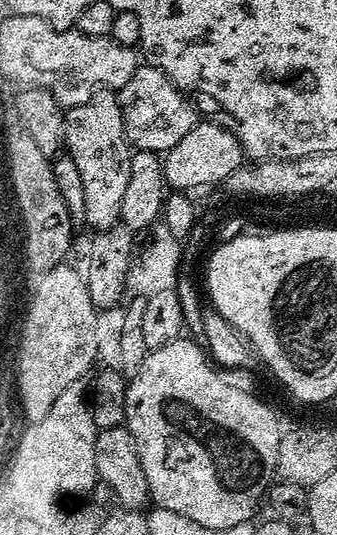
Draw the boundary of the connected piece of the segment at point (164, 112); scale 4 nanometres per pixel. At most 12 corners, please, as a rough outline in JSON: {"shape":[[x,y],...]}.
{"shape":[[154,64],[119,89],[134,149],[164,154],[199,122]]}

